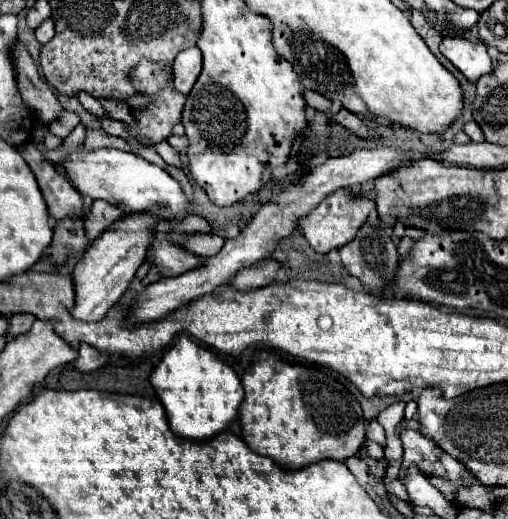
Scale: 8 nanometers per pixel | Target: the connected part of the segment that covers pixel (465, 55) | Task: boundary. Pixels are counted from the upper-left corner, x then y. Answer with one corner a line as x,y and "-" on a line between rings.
444,37
440,43
440,51
472,83
492,71
492,61
484,43
472,43
460,37

